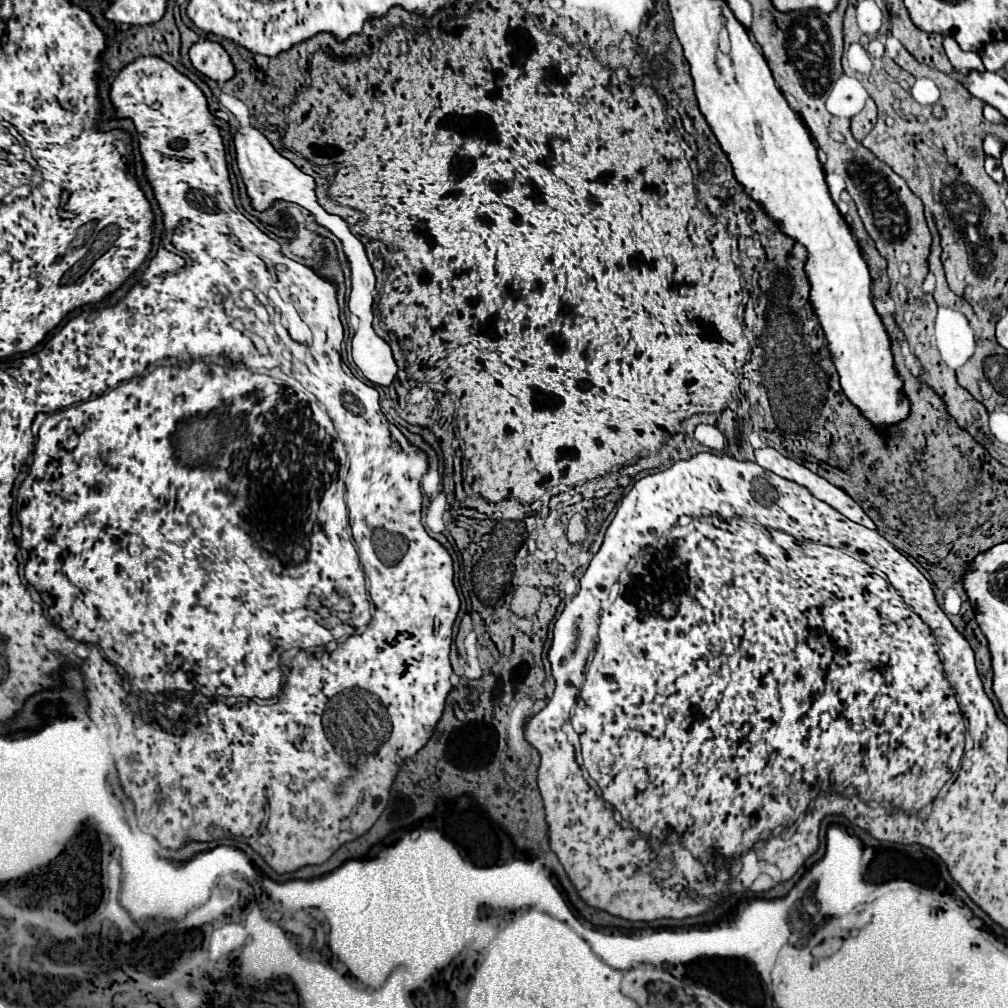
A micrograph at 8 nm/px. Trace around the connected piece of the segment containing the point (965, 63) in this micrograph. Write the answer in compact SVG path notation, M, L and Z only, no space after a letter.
M946 36L942 44L944 44L944 52L946 52L948 60L952 62L952 66L956 70L960 70L960 72L968 72L968 70L980 70L982 72L984 70L980 54L976 54L976 52L962 52L958 48L956 40L950 38L950 36Z

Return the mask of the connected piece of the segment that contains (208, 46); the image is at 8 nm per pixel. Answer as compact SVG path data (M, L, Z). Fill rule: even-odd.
M198 40L190 48L190 60L196 70L200 70L202 74L220 84L236 74L230 54L222 48L222 44L212 40Z

